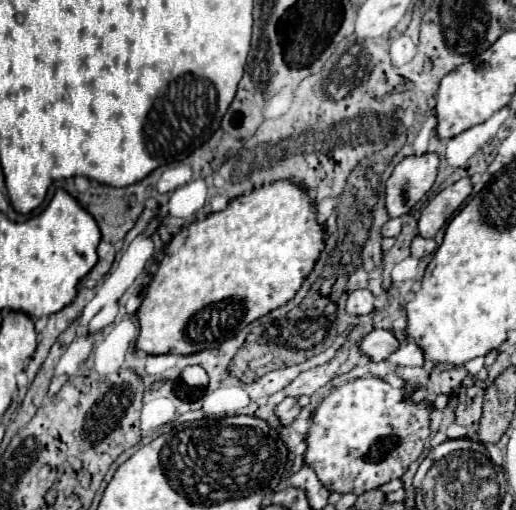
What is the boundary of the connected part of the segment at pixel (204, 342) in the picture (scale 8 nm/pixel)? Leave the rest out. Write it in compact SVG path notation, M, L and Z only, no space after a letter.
M279 180L273 184L265 184L257 190L253 190L251 194L233 198L225 210L209 214L205 220L195 220L191 222L187 228L181 228L171 242L165 246L165 256L157 266L157 272L151 276L149 284L143 288L143 300L141 306L137 310L137 320L139 320L139 338L135 342L135 348L145 352L145 354L195 354L199 350L207 350L207 348L215 348L217 344L229 340L231 336L235 336L239 330L243 330L247 324L251 324L253 320L265 316L267 312L283 306L285 302L289 302L295 292L301 288L305 276L313 270L315 260L319 258L319 252L323 250L323 240L325 240L325 232L323 226L317 224L317 212L313 202L309 200L307 192L301 186L291 184L289 180Z

